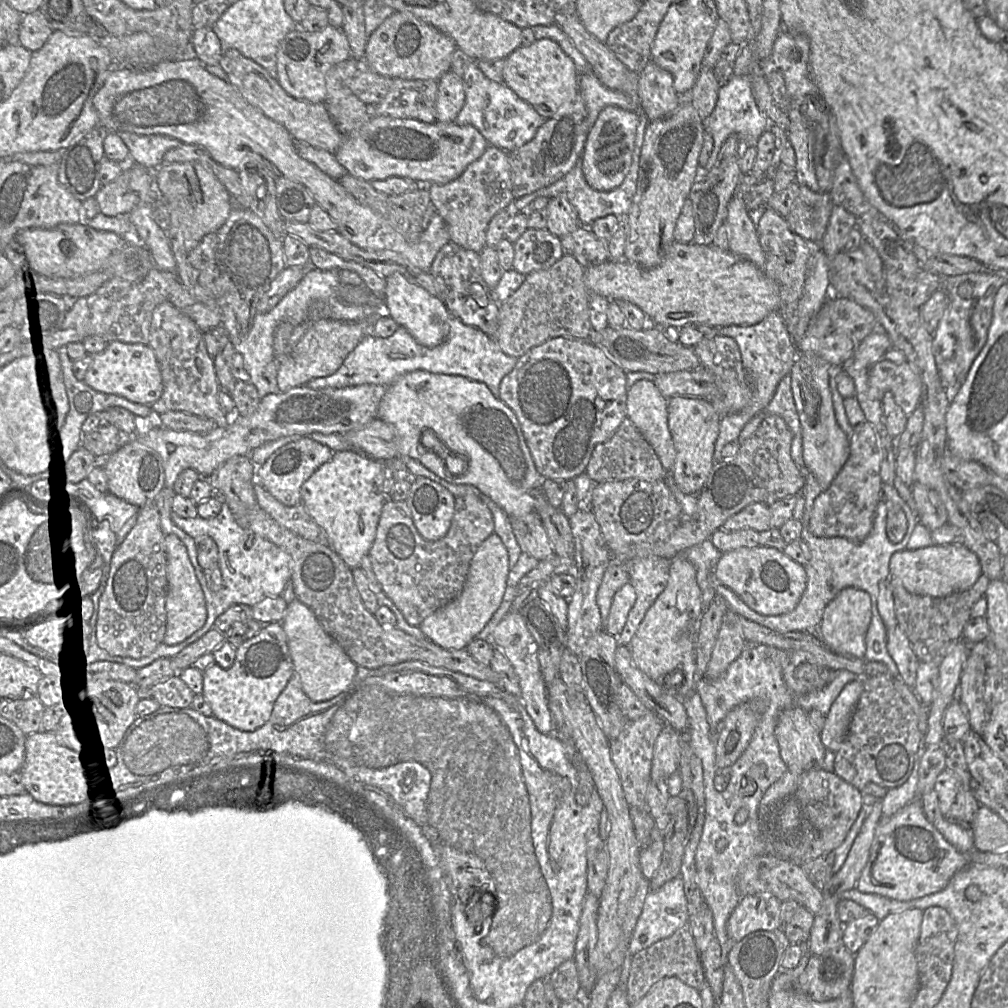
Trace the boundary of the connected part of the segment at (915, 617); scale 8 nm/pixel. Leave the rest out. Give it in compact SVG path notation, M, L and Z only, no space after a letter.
M982 574L968 590L944 597L932 597L910 593L899 578L891 578L898 626L908 637L919 661L941 665L950 648L962 639L964 626L971 618L972 608L985 595L990 582L991 580Z

